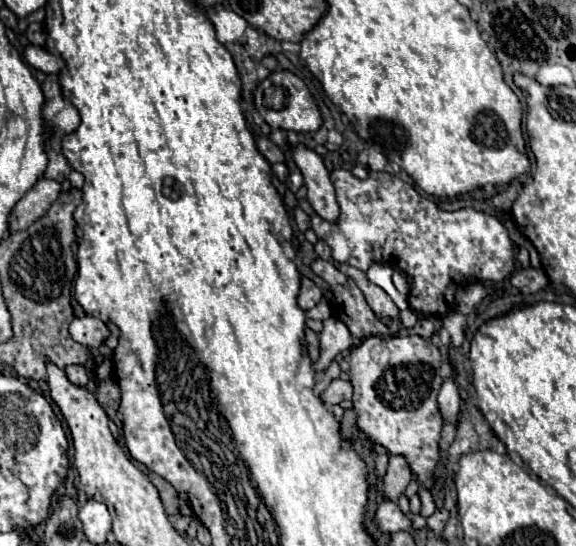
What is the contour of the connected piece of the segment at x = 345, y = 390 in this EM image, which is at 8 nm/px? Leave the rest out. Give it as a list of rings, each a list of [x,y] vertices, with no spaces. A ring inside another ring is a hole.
[[[337,378],[337,380],[333,380],[333,382],[329,384],[329,388],[321,394],[321,398],[323,398],[325,404],[341,404],[343,400],[349,400],[351,394],[353,394],[351,382]]]

